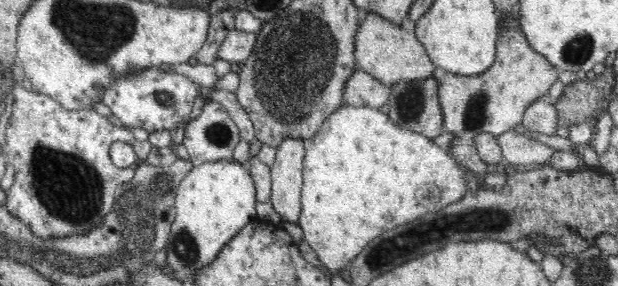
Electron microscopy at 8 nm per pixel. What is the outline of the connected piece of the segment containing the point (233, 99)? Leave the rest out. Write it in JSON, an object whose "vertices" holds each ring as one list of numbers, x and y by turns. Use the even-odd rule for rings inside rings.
{"vertices":[[200,87,198,96,199,95,211,101,219,102,229,114,231,120,235,122,237,128,239,128,241,138,250,144,256,141,253,122,249,119,249,115,245,112,241,103,237,101,237,95,235,93,233,94,223,89,213,90,213,88,205,89]]}

